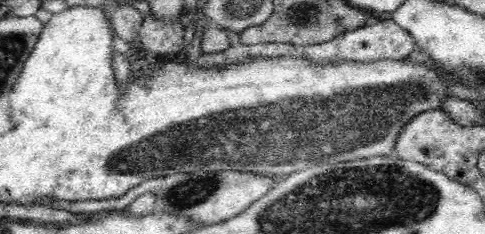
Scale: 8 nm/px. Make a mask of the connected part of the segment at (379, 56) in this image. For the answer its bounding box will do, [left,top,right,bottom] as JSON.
[302,19,415,64]

